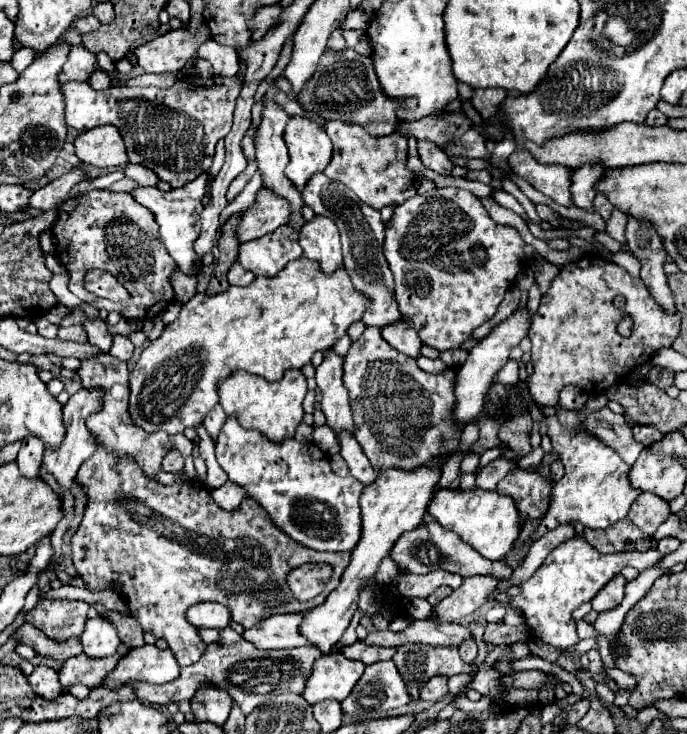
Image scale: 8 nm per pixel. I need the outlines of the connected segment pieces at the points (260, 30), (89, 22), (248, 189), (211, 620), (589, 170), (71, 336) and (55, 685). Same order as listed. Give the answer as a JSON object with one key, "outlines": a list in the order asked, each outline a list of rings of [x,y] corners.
{"outlines":[[[[280,4],[258,8],[258,12],[256,12],[256,28],[252,28],[254,40],[262,40],[266,36],[266,32],[280,20],[282,12],[284,12],[284,8]]],[[[82,16],[82,18],[78,18],[78,20],[74,22],[74,26],[76,26],[76,32],[78,32],[78,34],[88,34],[88,32],[98,30],[100,22],[98,22],[94,16]]],[[[259,170],[255,172],[251,180],[245,186],[243,191],[226,206],[220,214],[220,227],[221,231],[228,219],[235,213],[248,208],[253,204],[257,192],[262,188],[262,175]]],[[[200,602],[188,610],[188,620],[196,628],[226,628],[232,622],[230,608],[218,602]]],[[[580,166],[572,172],[572,200],[578,208],[590,210],[596,196],[594,184],[602,176],[602,166]]],[[[80,326],[60,328],[60,330],[58,330],[58,338],[60,338],[60,340],[72,340],[72,342],[86,342],[84,330],[82,330]]],[[[42,664],[34,666],[34,672],[28,676],[28,682],[38,696],[44,696],[48,700],[62,694],[58,674],[56,674],[54,668],[48,668],[48,666],[42,666]]]]}

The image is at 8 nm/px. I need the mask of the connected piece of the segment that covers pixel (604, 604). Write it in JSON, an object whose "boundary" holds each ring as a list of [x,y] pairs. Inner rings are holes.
{"boundary":[[[622,574],[614,576],[614,578],[592,598],[592,608],[594,608],[596,612],[604,612],[604,610],[616,608],[616,606],[622,602],[622,598],[624,598],[624,584],[626,584],[626,580],[624,580]]]}

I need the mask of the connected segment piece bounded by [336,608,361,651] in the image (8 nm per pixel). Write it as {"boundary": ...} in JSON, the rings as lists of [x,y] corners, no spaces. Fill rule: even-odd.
{"boundary":[[[358,608],[355,611],[353,618],[352,618],[348,628],[344,632],[342,638],[337,642],[337,644],[336,644],[337,650],[340,651],[343,647],[352,645],[353,643],[355,643],[358,640],[357,634],[356,634],[356,628],[360,624],[360,620],[361,620],[361,611]]]}

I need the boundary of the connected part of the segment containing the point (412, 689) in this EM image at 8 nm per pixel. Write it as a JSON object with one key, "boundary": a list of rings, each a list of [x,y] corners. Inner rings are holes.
{"boundary":[[[406,644],[400,646],[394,654],[394,664],[408,684],[410,700],[420,698],[420,688],[432,678],[432,676],[454,676],[454,674],[468,674],[474,678],[478,674],[478,666],[462,662],[458,648],[434,648],[424,644]]]}

